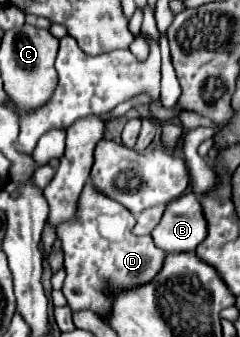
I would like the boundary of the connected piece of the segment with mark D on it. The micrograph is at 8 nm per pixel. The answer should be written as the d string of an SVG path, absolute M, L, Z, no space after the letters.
M90 179L76 203L76 215L58 225L56 233L64 251L64 297L72 311L90 309L100 319L106 319L112 307L112 291L134 289L150 283L162 269L166 251L154 245L152 237L136 237L132 233L136 219L120 203L98 191Z

